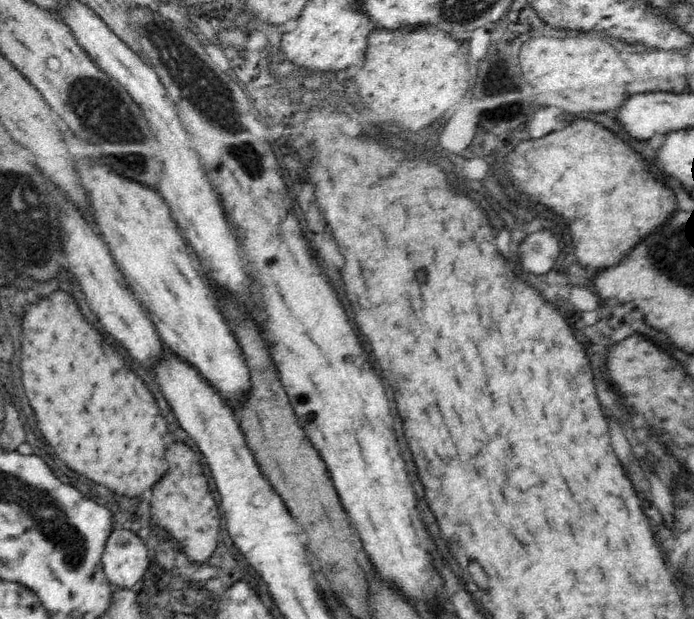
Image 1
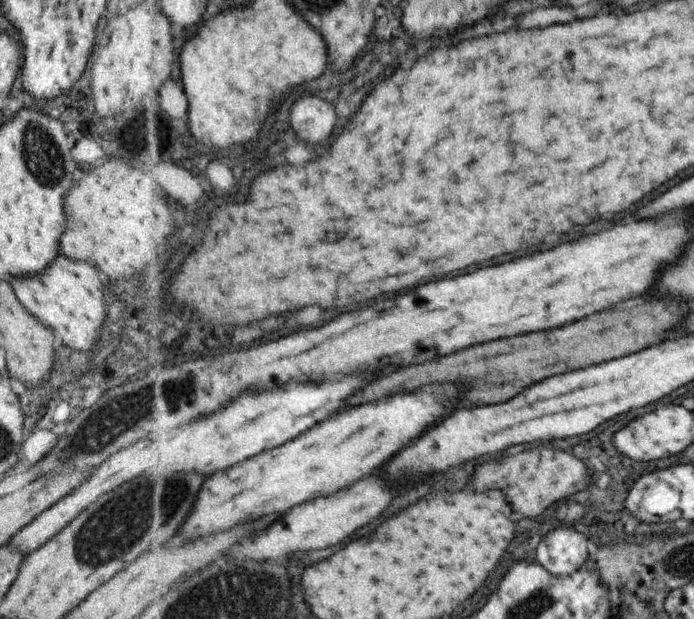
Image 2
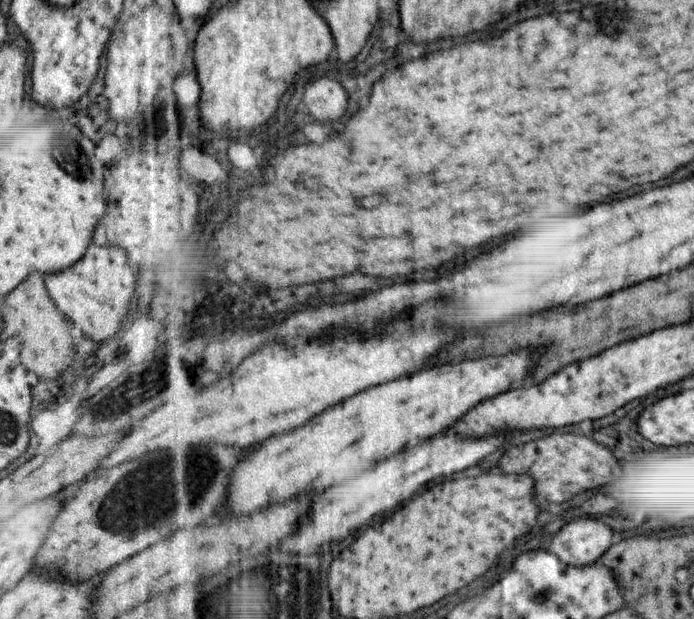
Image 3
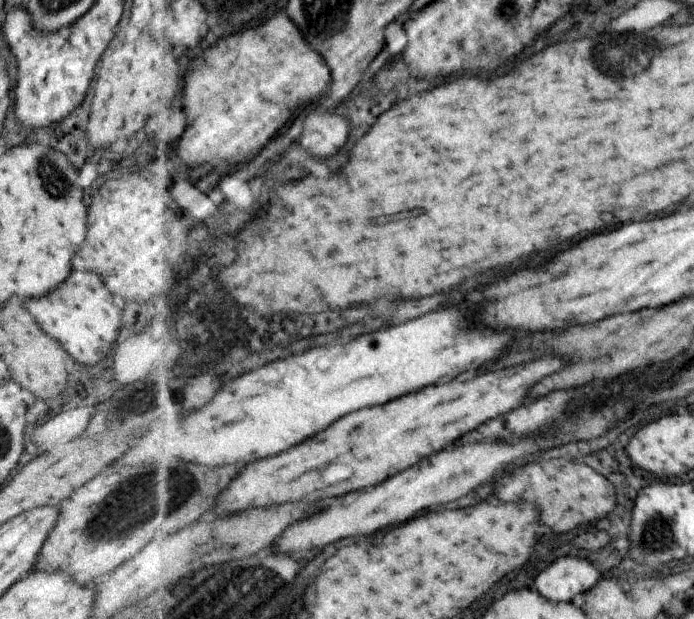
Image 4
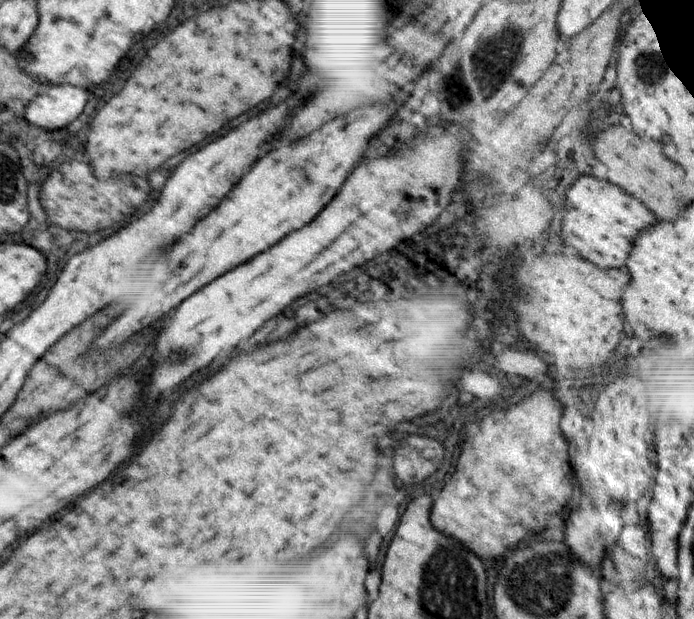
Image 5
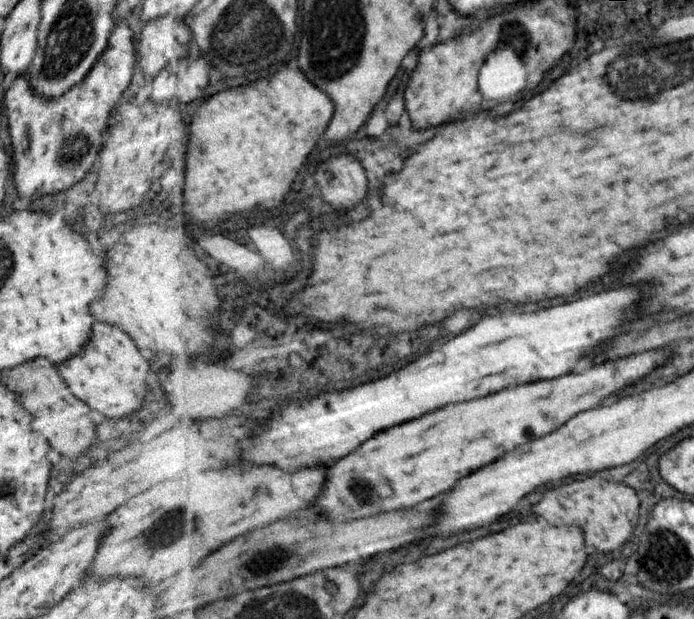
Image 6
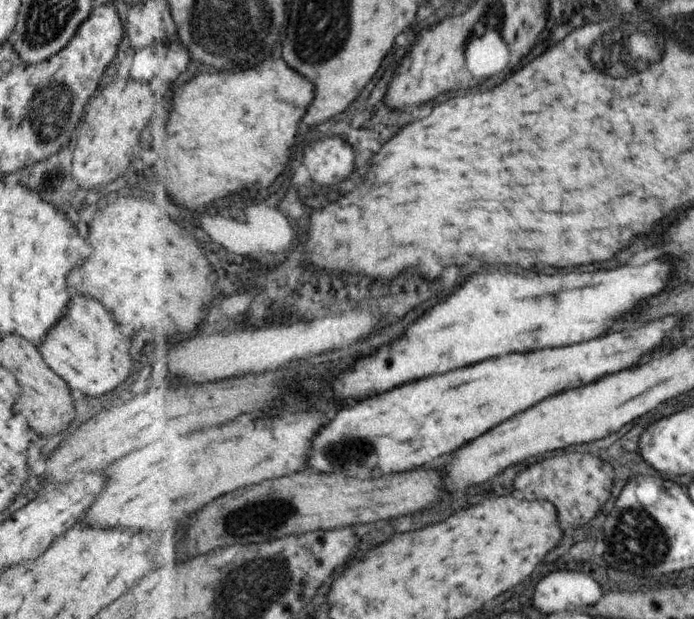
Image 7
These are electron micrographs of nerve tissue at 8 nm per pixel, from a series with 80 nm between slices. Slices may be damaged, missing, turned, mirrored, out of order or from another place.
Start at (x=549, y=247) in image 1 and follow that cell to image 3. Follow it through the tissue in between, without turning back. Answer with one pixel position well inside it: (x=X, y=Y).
(x=326, y=99)

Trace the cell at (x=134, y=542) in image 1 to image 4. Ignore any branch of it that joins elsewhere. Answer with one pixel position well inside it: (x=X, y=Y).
(x=570, y=576)

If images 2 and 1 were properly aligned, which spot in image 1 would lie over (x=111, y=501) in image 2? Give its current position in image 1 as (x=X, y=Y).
(x=133, y=104)

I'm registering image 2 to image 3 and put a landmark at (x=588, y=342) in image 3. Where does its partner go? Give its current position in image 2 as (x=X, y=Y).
(x=564, y=361)

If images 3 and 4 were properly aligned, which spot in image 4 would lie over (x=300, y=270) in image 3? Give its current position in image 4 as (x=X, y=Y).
(x=286, y=301)

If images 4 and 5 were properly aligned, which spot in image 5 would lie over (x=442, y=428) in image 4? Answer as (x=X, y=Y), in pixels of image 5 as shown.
(x=223, y=223)

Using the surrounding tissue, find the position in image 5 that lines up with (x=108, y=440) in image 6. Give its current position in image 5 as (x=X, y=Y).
(x=574, y=144)

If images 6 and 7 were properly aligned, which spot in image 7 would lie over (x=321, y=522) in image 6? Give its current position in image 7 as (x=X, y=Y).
(x=300, y=487)

